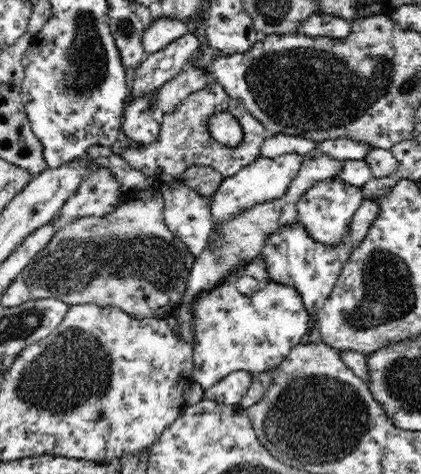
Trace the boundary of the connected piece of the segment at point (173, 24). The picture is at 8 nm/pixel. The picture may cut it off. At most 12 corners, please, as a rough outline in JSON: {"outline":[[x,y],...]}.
{"outline":[[176,18],[154,19],[142,35],[146,55],[188,32]]}

